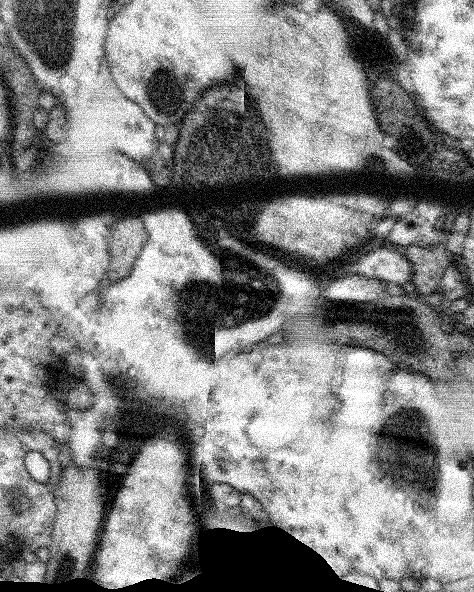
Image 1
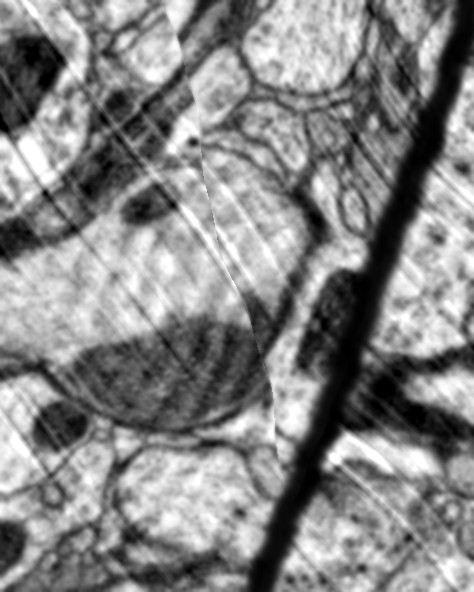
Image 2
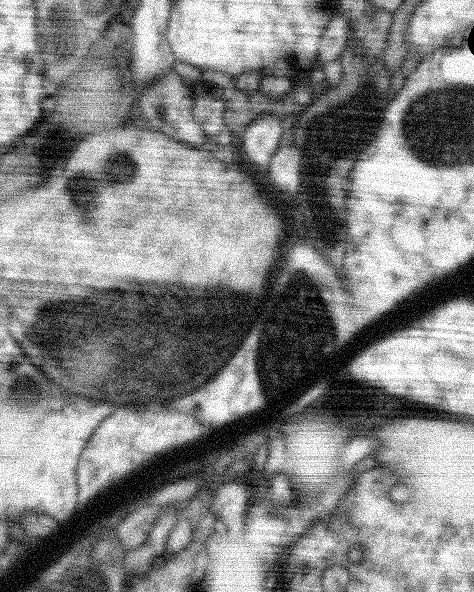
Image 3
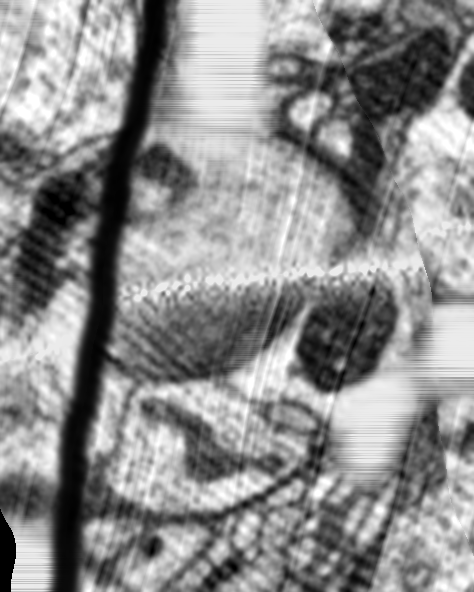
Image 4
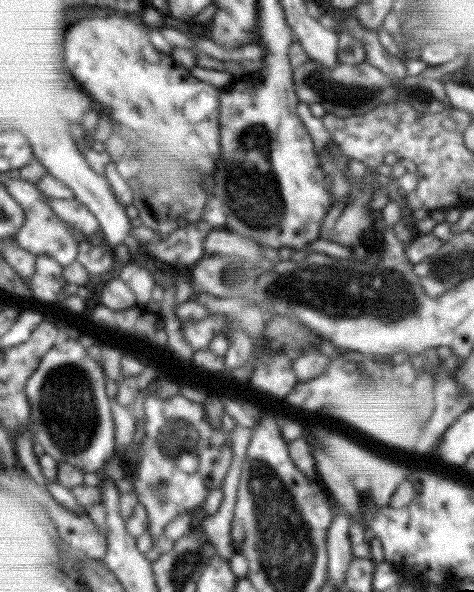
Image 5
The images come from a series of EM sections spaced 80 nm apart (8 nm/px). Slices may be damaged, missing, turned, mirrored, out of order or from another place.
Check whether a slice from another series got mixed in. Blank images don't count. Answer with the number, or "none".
5

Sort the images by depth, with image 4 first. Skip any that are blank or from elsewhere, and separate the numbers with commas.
4, 3, 1, 2

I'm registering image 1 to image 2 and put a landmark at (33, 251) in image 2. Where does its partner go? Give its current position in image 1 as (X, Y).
(364, 73)

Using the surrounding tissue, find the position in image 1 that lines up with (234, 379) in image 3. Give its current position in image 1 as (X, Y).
(186, 254)

